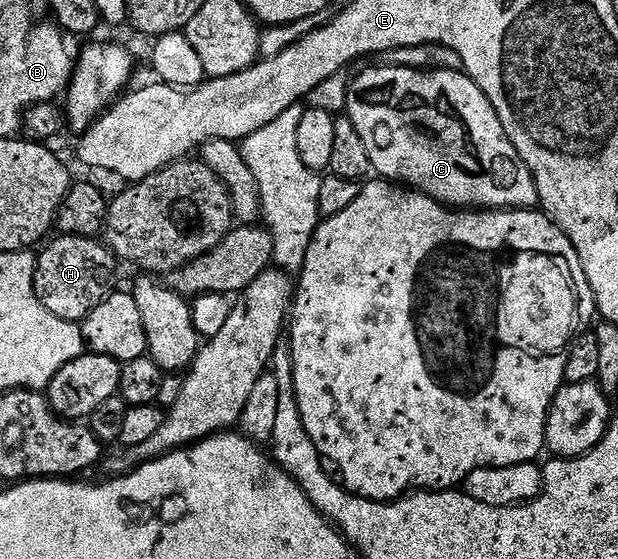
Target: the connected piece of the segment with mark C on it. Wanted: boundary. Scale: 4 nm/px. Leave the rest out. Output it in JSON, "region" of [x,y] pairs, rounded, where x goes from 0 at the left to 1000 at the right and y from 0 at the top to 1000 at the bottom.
{"region":[[[618,113],[608,118],[566,140],[558,206],[578,227],[578,242],[584,242],[591,270],[597,270],[600,301],[615,318],[663,335],[743,377],[864,374],[872,367],[864,313],[843,277],[837,277],[837,263],[824,256],[811,213],[798,199],[798,184],[785,177],[785,163],[762,138],[739,125],[699,122],[693,127]]]}

